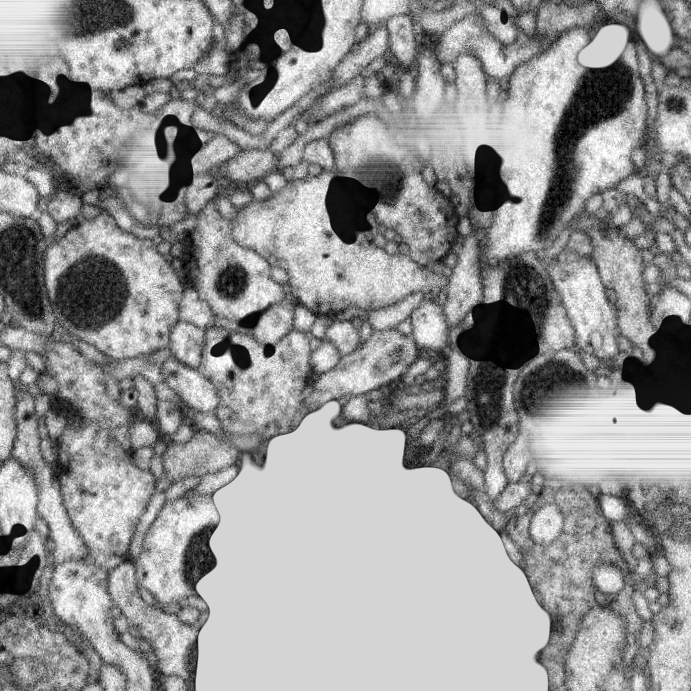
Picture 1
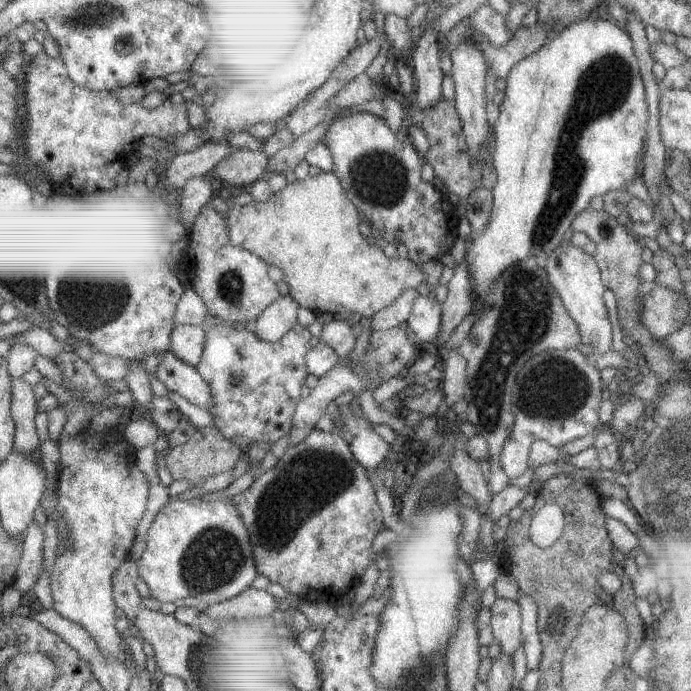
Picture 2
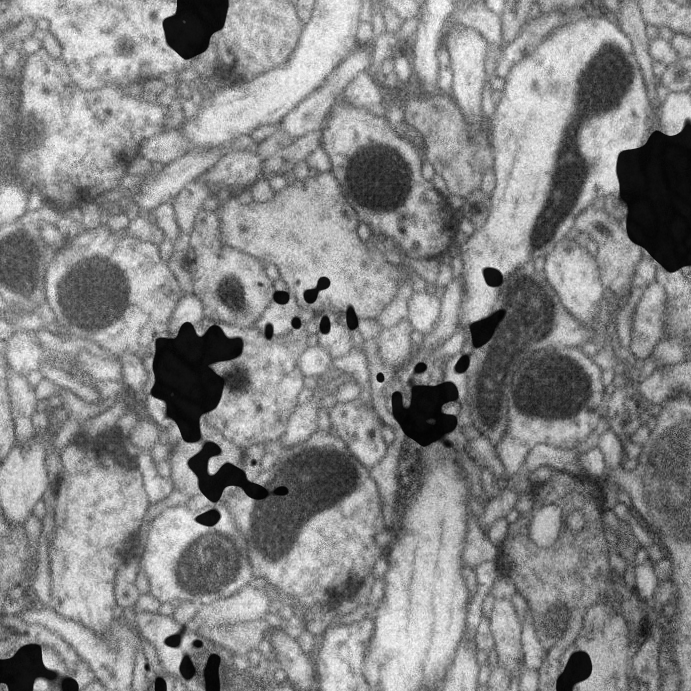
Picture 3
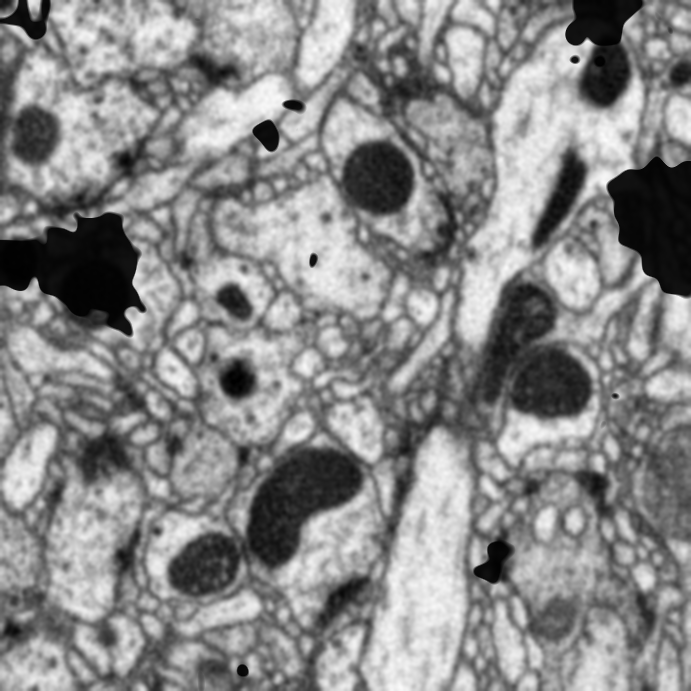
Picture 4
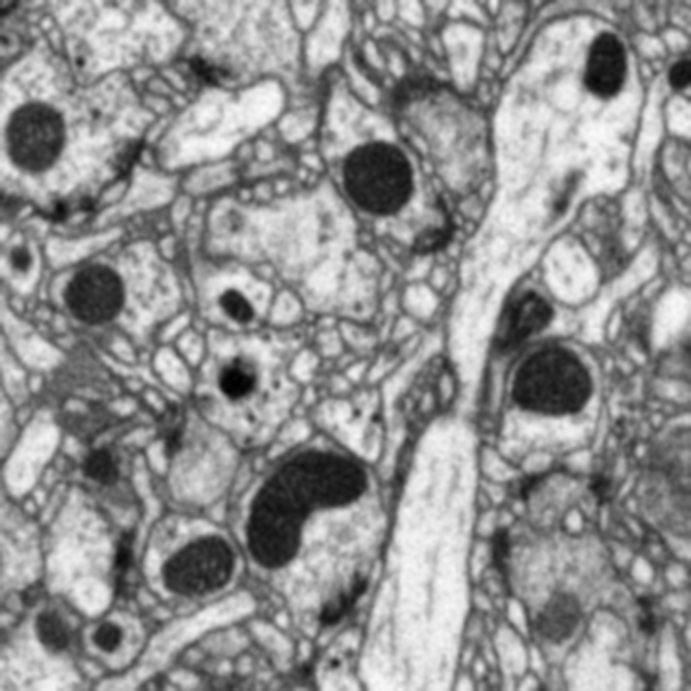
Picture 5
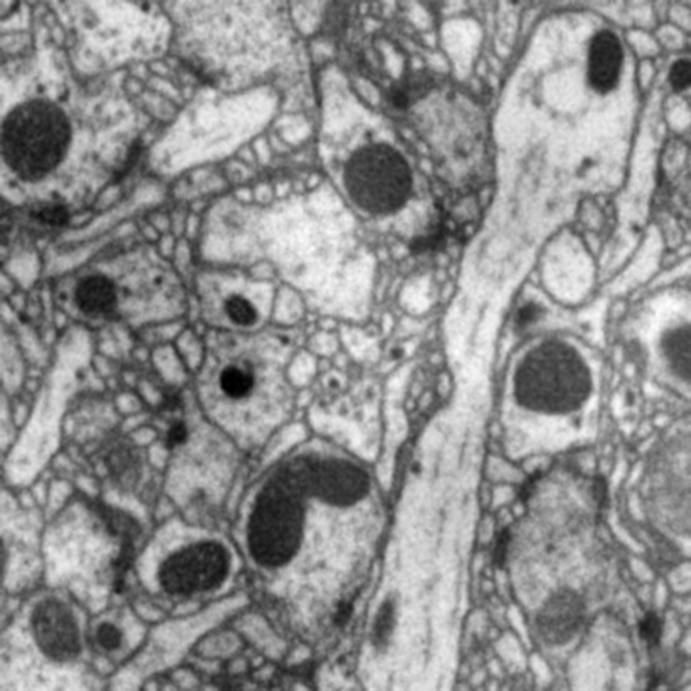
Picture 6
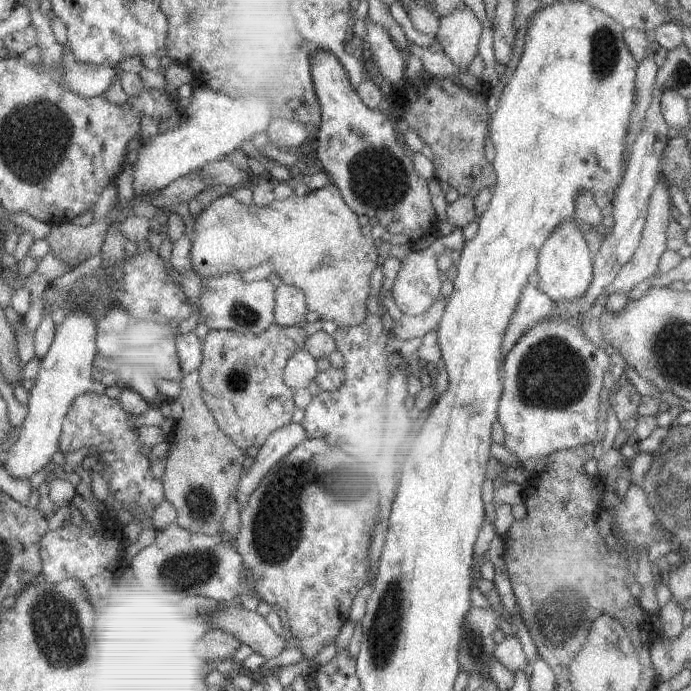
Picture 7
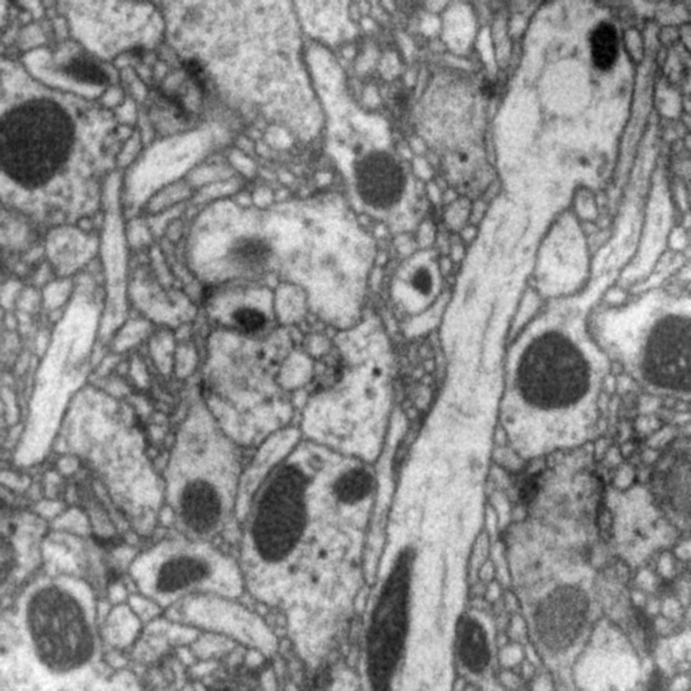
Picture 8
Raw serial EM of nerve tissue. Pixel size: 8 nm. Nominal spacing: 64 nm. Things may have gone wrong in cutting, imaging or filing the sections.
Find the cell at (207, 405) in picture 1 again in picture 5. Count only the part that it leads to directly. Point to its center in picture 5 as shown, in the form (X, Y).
(172, 368)

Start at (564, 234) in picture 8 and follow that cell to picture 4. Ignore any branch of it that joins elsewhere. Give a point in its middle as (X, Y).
(572, 273)

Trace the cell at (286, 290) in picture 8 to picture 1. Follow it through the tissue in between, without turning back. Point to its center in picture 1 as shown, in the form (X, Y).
(274, 326)

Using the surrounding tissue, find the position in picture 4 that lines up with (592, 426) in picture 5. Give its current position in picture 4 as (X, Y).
(592, 426)

